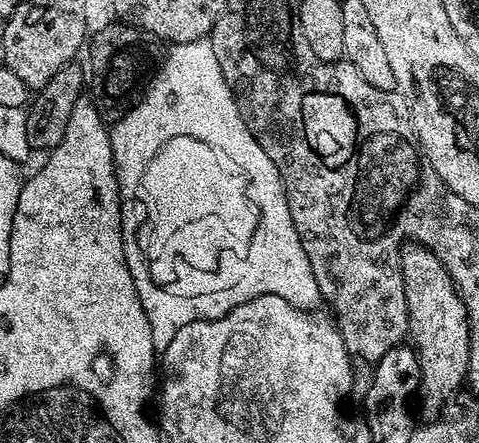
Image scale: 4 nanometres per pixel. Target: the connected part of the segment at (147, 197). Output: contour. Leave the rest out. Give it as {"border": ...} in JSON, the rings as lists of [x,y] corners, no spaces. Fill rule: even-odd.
{"border":[[[198,39],[195,41],[183,41],[174,44],[172,48],[168,50],[167,56],[161,66],[161,72],[154,77],[153,83],[149,86],[149,90],[145,92],[144,97],[142,97],[141,100],[118,121],[121,122],[119,122],[117,126],[112,126],[109,134],[109,142],[113,148],[113,166],[117,168],[117,185],[121,188],[121,234],[125,240],[125,262],[131,271],[131,279],[135,283],[135,291],[143,303],[143,311],[147,315],[147,323],[151,327],[151,339],[153,340],[154,350],[164,351],[171,343],[171,339],[175,339],[177,330],[183,328],[184,325],[189,325],[193,321],[214,321],[217,317],[224,317],[225,314],[230,313],[235,307],[239,307],[243,303],[247,303],[251,299],[262,297],[263,295],[279,295],[283,299],[287,299],[287,303],[291,303],[296,309],[304,309],[306,311],[316,310],[316,305],[322,304],[323,298],[321,296],[321,291],[317,286],[313,268],[307,259],[307,255],[303,251],[301,236],[295,231],[295,223],[291,219],[291,211],[289,210],[289,204],[285,198],[285,188],[269,187],[269,164],[271,164],[271,159],[267,159],[267,151],[263,151],[263,147],[259,147],[259,143],[251,135],[249,128],[245,126],[245,120],[241,118],[241,113],[237,110],[233,92],[229,90],[229,84],[223,79],[223,71],[215,59],[215,51],[208,40]]]}

